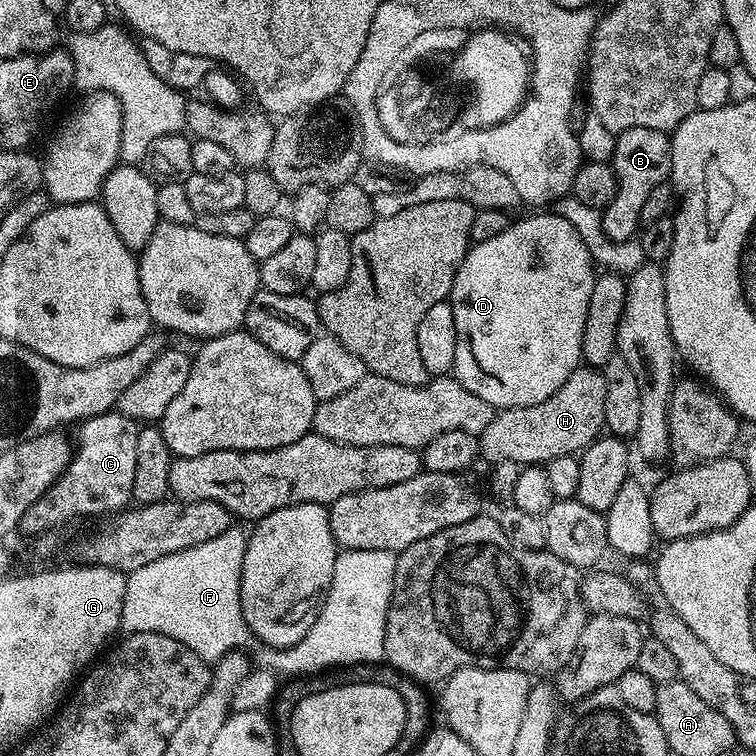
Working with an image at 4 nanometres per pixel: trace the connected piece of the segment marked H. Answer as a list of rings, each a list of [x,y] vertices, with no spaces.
[[[599,367],[575,368],[546,402],[534,406],[502,408],[480,432],[480,455],[489,465],[512,462],[519,466],[543,466],[559,456],[570,456],[588,447],[605,431],[606,378]]]

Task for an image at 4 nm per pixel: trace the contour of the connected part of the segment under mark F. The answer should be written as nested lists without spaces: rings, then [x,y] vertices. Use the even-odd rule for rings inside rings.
[[[239,526],[178,554],[166,554],[142,570],[126,576],[126,594],[122,602],[121,625],[129,633],[166,634],[182,646],[190,646],[198,658],[221,660],[228,652],[243,649],[250,640],[248,624],[242,614],[240,579],[248,536]]]

